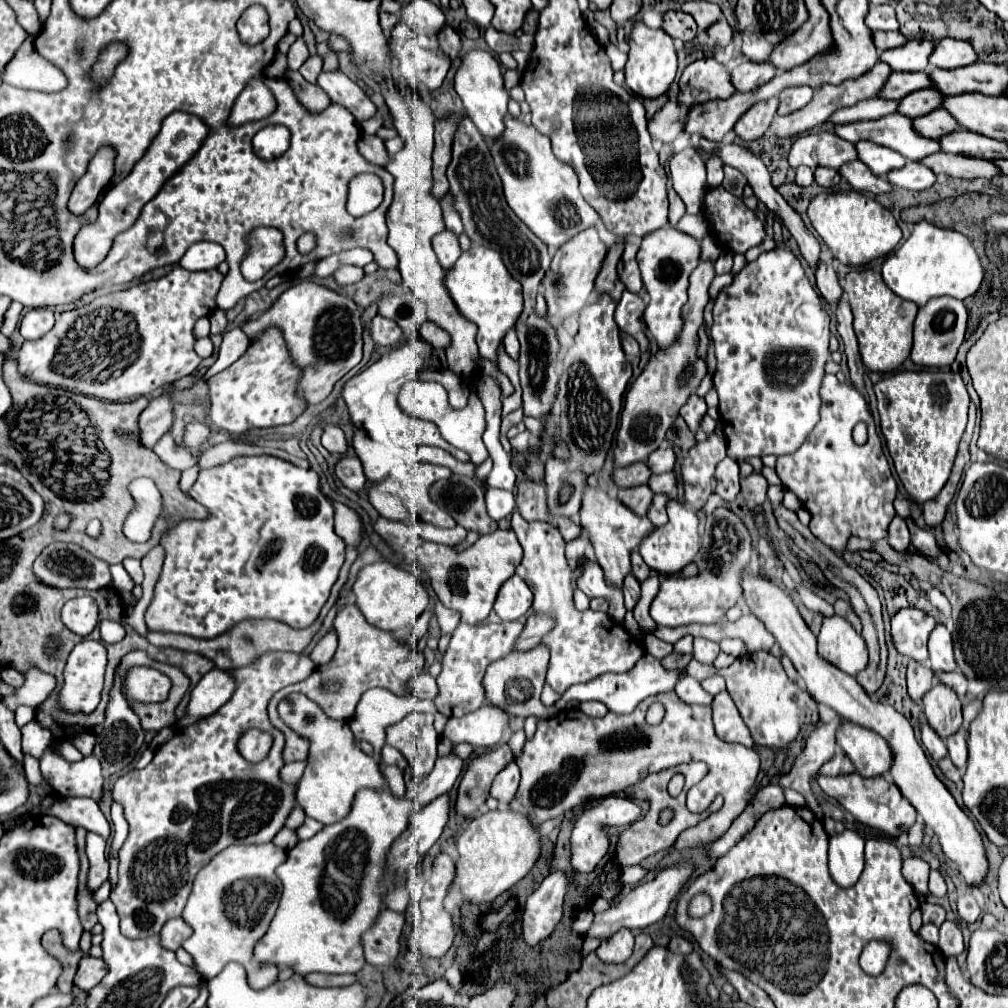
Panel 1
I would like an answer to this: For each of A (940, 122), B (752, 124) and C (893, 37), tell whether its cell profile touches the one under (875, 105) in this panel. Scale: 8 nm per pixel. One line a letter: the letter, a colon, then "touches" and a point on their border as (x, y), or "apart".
A: apart
B: apart
C: apart

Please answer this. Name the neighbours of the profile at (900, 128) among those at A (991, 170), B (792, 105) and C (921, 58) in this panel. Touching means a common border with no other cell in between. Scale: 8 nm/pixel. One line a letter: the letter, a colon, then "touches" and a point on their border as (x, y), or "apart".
A: touches (930, 155)
B: apart
C: apart

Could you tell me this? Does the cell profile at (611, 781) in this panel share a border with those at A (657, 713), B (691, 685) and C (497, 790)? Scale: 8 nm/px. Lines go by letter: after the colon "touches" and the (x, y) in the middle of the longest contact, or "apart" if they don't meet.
A: touches (662, 717)
B: touches (687, 702)
C: touches (519, 781)

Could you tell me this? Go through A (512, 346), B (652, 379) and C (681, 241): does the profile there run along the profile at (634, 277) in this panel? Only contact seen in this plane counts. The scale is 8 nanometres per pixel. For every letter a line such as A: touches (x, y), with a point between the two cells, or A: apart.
A: apart
B: apart
C: touches (638, 267)

